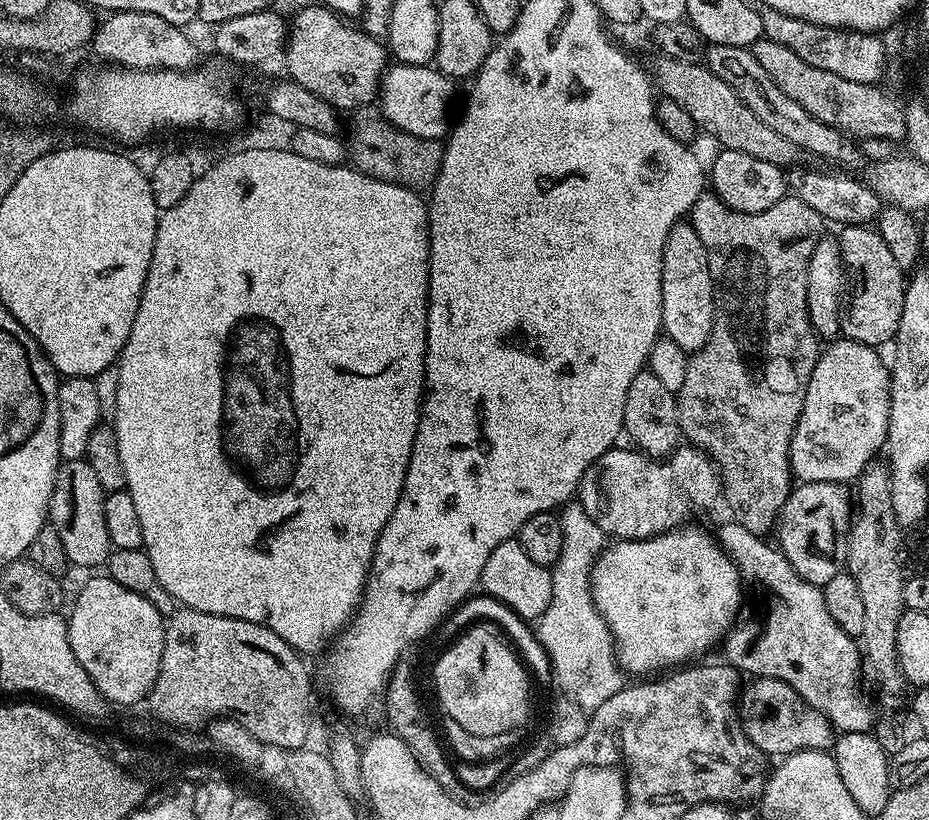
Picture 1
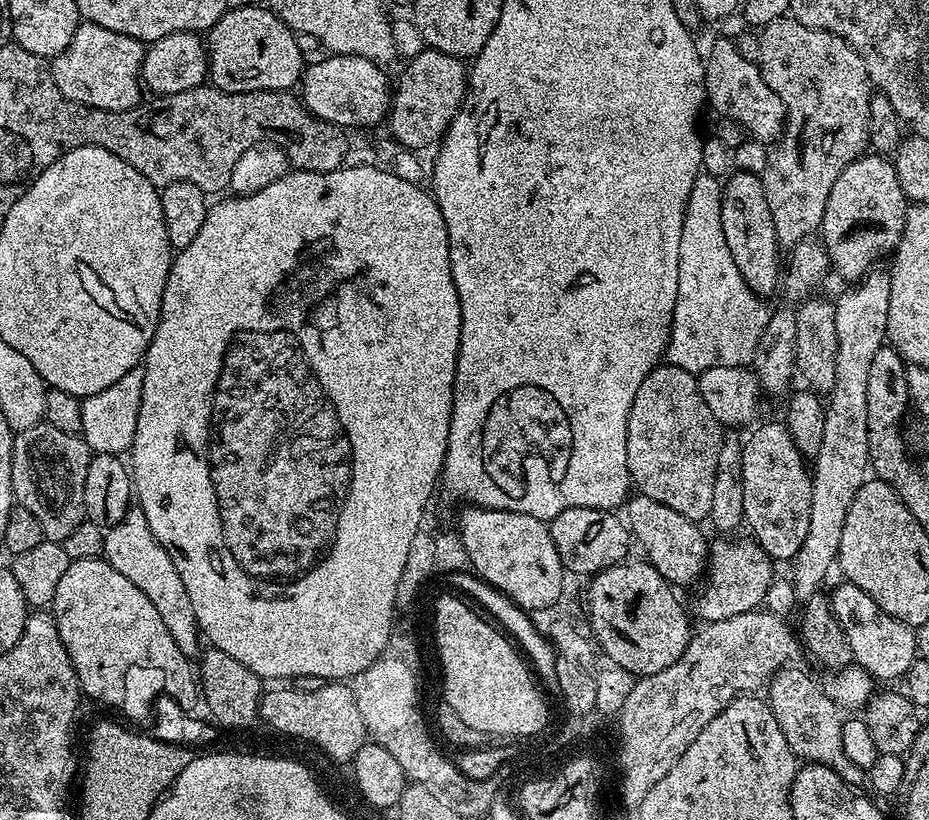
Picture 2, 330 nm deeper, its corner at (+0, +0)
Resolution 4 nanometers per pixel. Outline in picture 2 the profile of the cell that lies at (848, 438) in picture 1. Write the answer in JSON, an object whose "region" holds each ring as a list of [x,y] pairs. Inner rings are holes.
{"region":[[[783,423],[764,424],[761,428],[751,429],[752,437],[743,441],[742,450],[742,510],[744,524],[749,528],[757,544],[766,550],[773,561],[795,561],[802,542],[810,531],[810,498],[812,497],[812,473],[806,463],[806,457],[794,444],[794,438]]]}

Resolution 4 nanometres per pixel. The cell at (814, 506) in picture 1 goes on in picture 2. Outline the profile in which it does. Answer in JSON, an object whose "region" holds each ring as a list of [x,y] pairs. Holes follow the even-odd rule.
{"region":[[[716,538],[710,544],[706,565],[706,581],[704,592],[700,592],[690,604],[690,612],[700,622],[713,624],[726,618],[734,618],[734,614],[757,611],[766,598],[766,590],[770,590],[774,579],[774,561],[762,550],[755,539],[732,540],[736,538]]]}

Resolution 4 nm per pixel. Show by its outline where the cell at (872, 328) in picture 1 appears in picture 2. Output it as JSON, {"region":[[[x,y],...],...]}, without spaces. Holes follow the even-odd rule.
{"region":[[[865,154],[850,162],[850,166],[838,174],[838,182],[830,186],[826,214],[820,223],[819,235],[831,267],[837,268],[848,282],[856,282],[875,265],[872,264],[875,260],[882,259],[887,252],[888,255],[895,253],[909,205],[898,183],[895,163],[889,157]]]}

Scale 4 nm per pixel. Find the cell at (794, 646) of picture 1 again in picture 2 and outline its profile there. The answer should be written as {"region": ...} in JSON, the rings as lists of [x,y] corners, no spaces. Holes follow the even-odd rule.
{"region":[[[636,494],[627,501],[628,516],[626,523],[629,533],[644,547],[643,555],[647,563],[658,570],[665,580],[673,586],[692,584],[696,579],[703,577],[706,572],[708,554],[710,551],[709,537],[704,537],[704,532],[695,520],[682,518],[678,510],[670,510],[670,506],[662,506],[662,502],[654,502],[654,498]]]}

